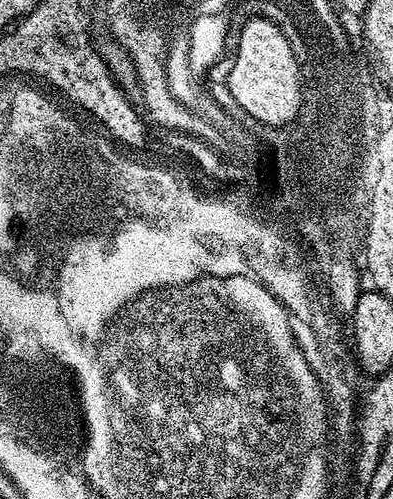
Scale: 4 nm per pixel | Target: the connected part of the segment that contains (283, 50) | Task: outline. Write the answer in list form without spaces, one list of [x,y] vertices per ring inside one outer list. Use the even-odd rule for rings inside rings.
[[[262,16],[254,17],[237,38],[234,68],[227,81],[229,94],[234,103],[249,107],[258,118],[274,122],[288,119],[292,124],[296,123],[301,111],[303,89],[295,52],[275,23]]]

